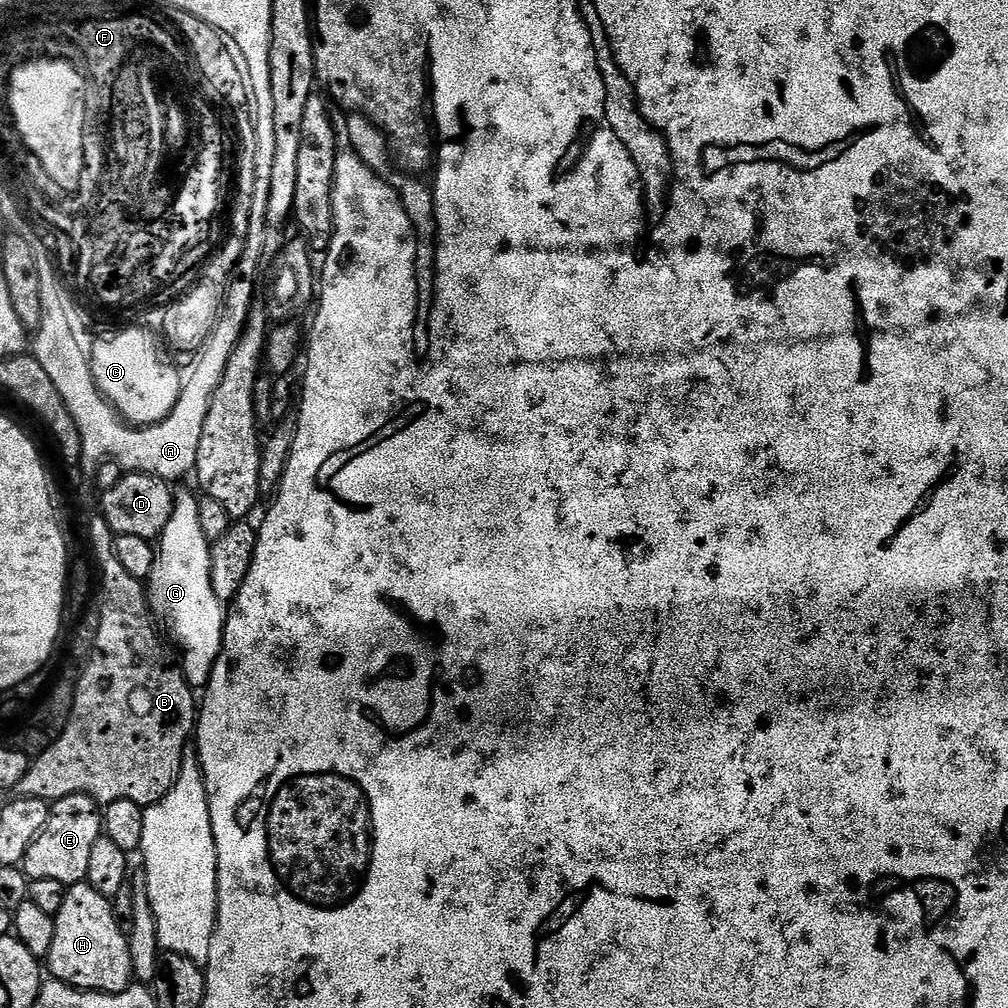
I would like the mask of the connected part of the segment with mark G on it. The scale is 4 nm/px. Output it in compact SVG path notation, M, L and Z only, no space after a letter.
M188 492L175 493L170 522L166 522L166 530L158 538L158 555L152 573L148 575L146 581L149 609L162 628L164 623L163 631L165 633L168 631L176 639L176 644L180 647L178 667L183 672L188 687L193 690L203 690L208 687L208 679L212 677L222 646L226 619L225 605L218 598L214 598L214 592L210 586L209 560L212 549L206 534L202 534L202 526L198 523L198 504L197 497L192 497Z

